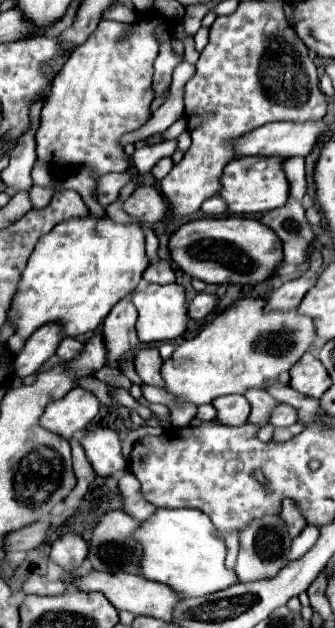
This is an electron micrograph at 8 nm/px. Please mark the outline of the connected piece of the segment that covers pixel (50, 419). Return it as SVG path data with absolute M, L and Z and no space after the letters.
M76 386L64 398L48 404L46 412L40 418L40 424L46 430L56 432L68 440L74 432L86 430L86 426L92 422L98 410L98 398L90 390Z

